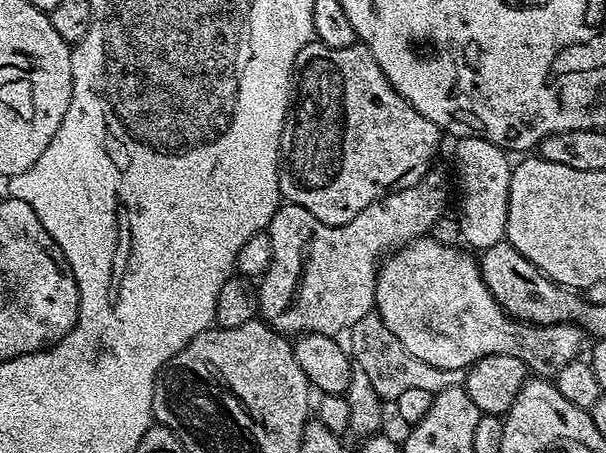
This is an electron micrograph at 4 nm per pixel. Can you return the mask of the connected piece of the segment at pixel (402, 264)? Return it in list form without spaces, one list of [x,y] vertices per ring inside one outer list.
[[[430,237],[419,238],[382,260],[375,284],[375,311],[407,352],[427,365],[445,370],[465,371],[473,362],[491,354],[505,354],[521,359],[534,376],[553,379],[566,363],[576,360],[580,352],[586,350],[589,341],[588,334],[579,325],[533,325],[515,320],[485,287],[479,264],[468,250],[437,243]]]

